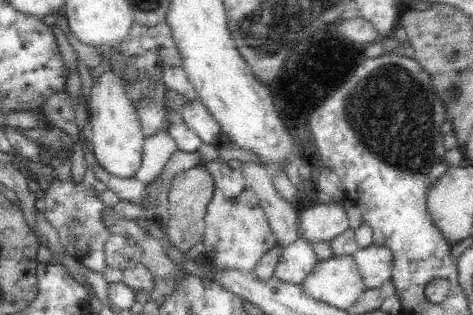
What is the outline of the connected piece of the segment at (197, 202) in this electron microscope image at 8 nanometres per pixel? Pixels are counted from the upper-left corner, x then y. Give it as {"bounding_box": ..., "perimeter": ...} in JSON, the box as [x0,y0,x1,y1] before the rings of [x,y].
{"bounding_box":[167,166,215,252],"perimeter":[[[196,166],[174,176],[170,193],[169,223],[167,228],[168,239],[173,246],[181,249],[181,252],[191,251],[205,234],[205,221],[207,206],[211,202],[215,192],[215,181],[205,167]]]}

